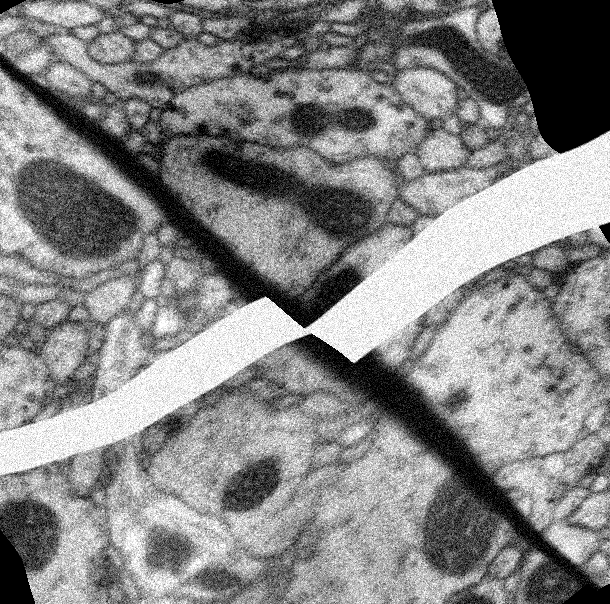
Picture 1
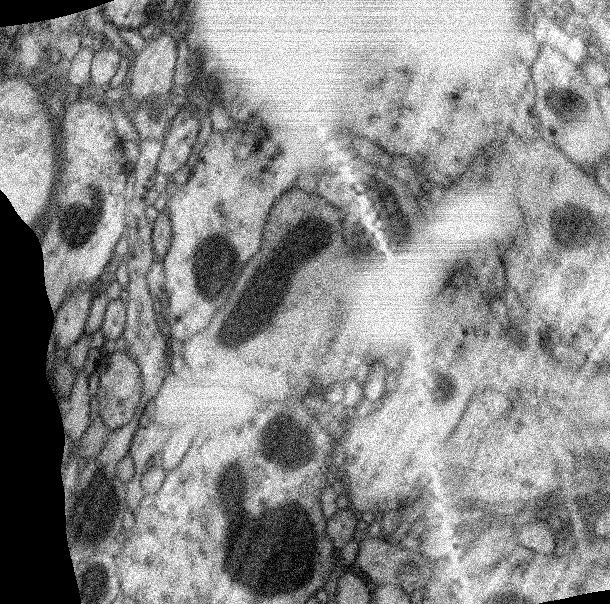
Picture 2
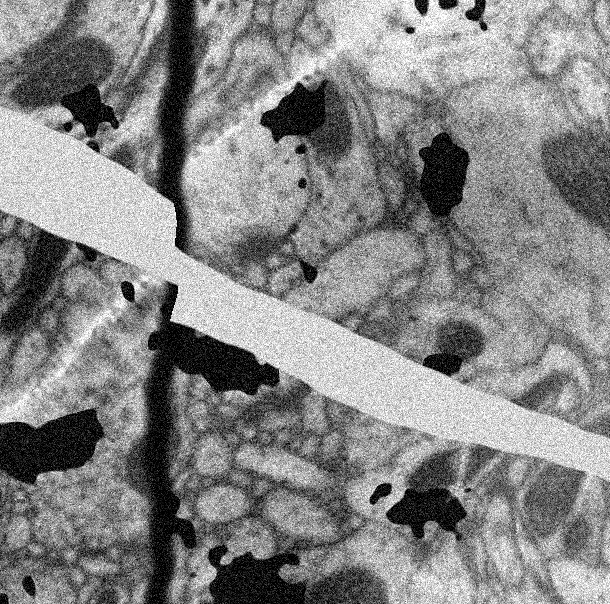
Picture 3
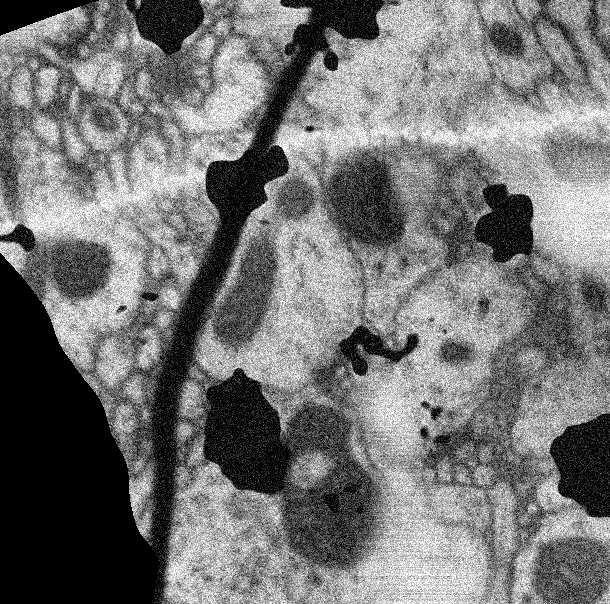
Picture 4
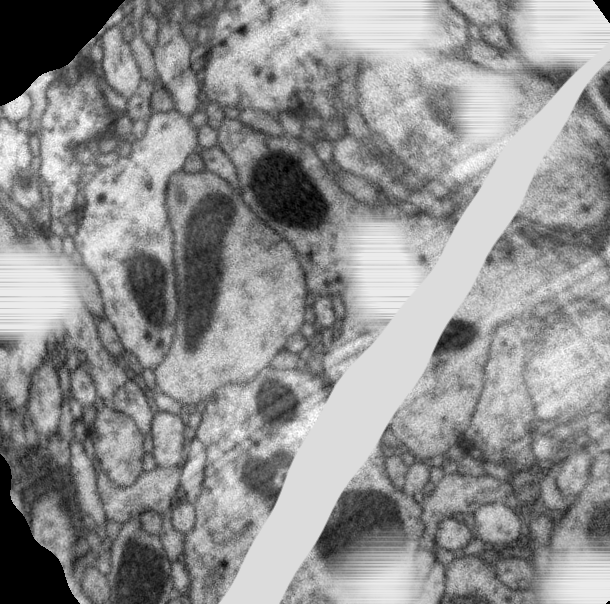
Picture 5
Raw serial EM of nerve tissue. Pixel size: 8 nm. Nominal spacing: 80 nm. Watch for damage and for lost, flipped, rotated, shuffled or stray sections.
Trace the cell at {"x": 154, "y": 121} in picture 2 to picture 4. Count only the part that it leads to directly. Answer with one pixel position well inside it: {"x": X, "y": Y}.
{"x": 104, "y": 122}

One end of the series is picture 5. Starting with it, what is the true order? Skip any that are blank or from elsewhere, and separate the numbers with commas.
5, 2, 4, 3, 1

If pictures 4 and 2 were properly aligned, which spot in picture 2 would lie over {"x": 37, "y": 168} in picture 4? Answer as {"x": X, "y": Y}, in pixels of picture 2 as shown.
{"x": 82, "y": 136}

